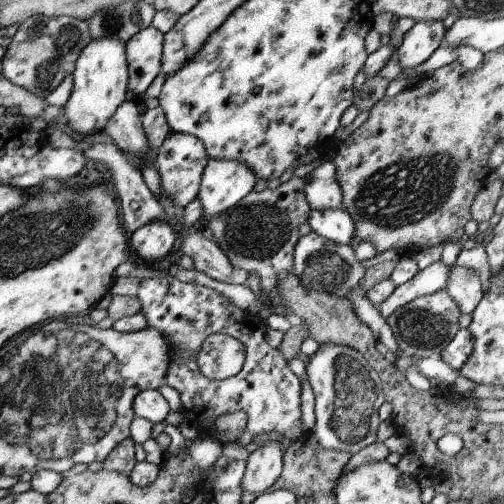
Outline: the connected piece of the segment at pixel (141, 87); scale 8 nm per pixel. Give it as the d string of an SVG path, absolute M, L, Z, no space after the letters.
M149 25L136 32L125 44L127 88L130 96L144 96L145 89L160 71L163 34Z

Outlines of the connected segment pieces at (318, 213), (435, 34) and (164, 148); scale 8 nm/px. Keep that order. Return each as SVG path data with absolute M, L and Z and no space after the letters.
M341 208L337 210L309 210L307 224L315 234L335 244L354 245L353 221Z
M441 20L415 22L405 34L402 34L401 44L395 52L399 68L407 70L425 62L431 52L441 45L444 30Z
M169 132L161 143L158 155L155 157L155 166L158 169L159 188L163 198L171 198L177 206L187 206L196 199L202 170L208 161L203 150L203 143L194 136L185 133Z

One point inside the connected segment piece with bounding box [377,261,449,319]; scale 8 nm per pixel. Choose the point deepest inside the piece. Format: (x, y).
(434, 277)

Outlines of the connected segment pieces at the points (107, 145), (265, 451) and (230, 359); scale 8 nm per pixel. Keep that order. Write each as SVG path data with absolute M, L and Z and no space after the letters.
M99 142L92 144L89 148L85 148L82 152L83 158L88 160L97 160L101 164L105 164L106 168L110 171L111 181L113 182L115 192L119 197L119 206L121 206L121 218L123 218L123 224L125 226L125 232L130 235L135 232L137 228L145 226L147 222L151 220L163 220L166 222L165 212L161 208L161 204L153 198L151 192L147 188L139 170L133 168L125 156L117 150L117 147L111 142Z
M266 440L248 454L241 479L241 491L249 494L265 493L282 469L282 458L288 442Z
M223 333L207 336L195 356L199 372L215 381L233 376L241 368L243 360L243 346Z

